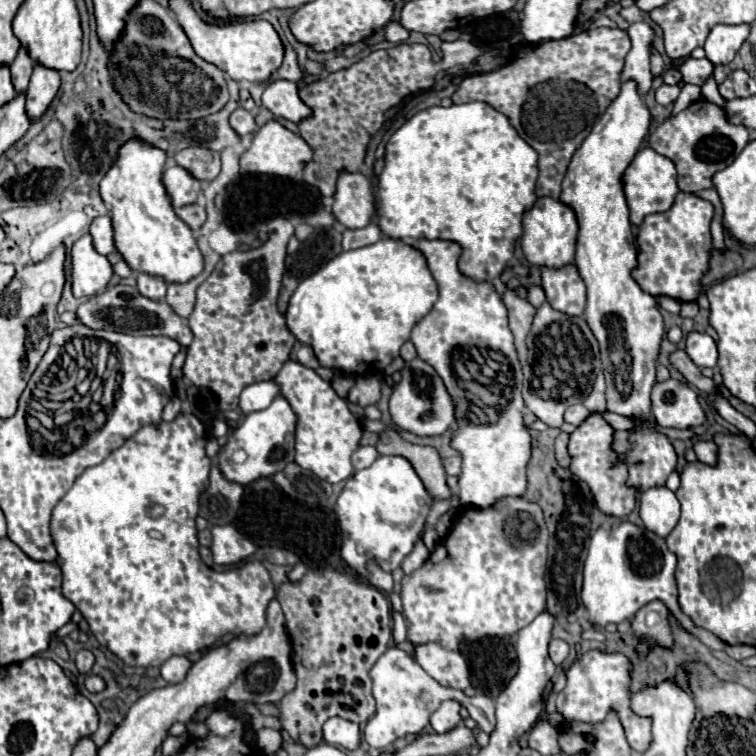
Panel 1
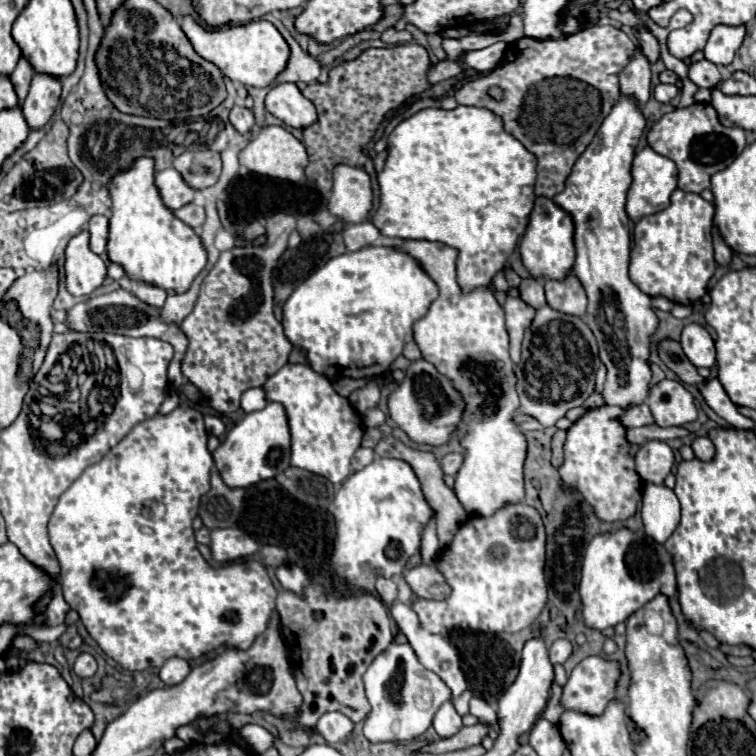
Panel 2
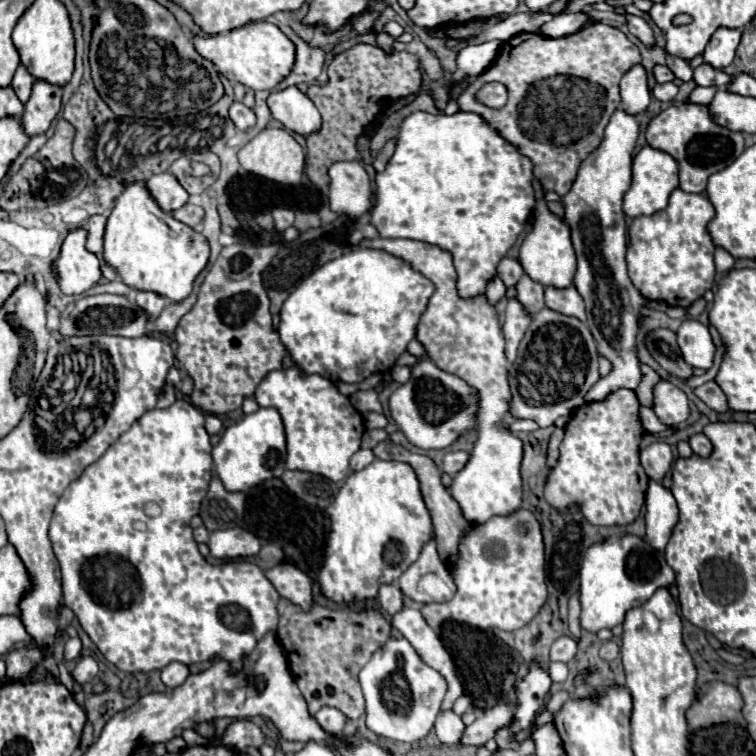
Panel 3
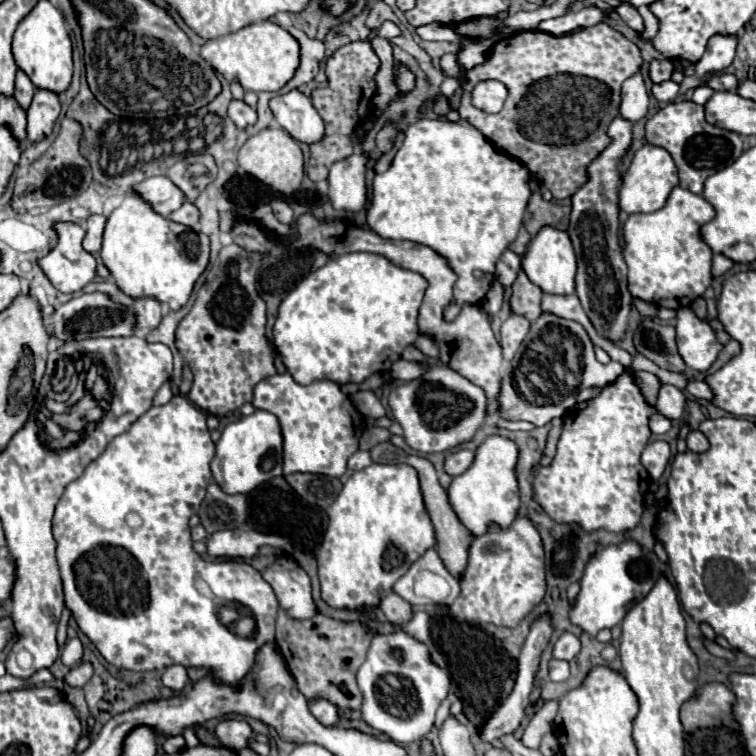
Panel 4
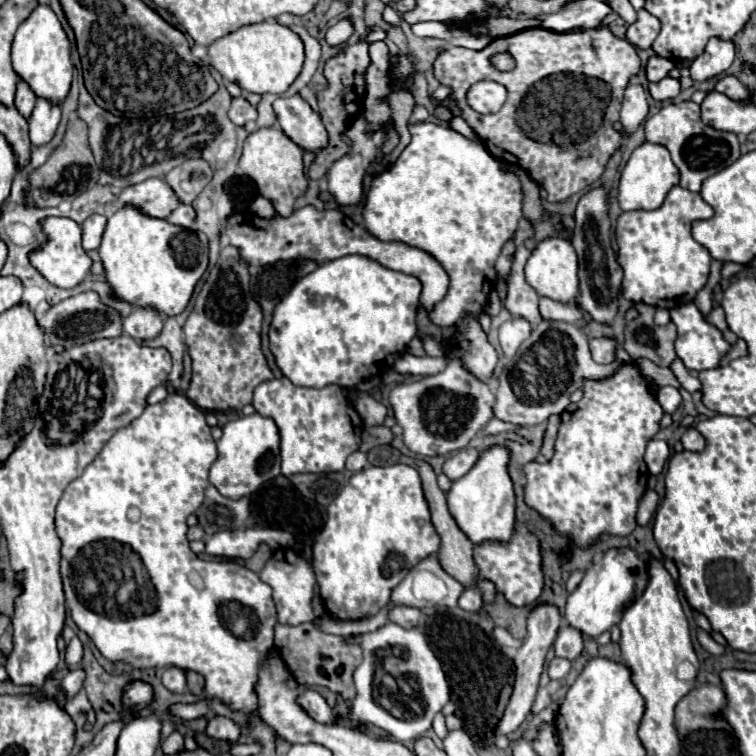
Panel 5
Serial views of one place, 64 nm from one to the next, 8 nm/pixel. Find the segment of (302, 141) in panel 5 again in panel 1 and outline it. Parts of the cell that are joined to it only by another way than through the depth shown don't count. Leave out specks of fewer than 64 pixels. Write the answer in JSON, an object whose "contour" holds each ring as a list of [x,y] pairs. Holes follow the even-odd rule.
{"contour":[[[274,80],[262,94],[262,106],[266,106],[276,118],[300,122],[310,116],[310,108],[300,100],[298,86],[288,80]]]}

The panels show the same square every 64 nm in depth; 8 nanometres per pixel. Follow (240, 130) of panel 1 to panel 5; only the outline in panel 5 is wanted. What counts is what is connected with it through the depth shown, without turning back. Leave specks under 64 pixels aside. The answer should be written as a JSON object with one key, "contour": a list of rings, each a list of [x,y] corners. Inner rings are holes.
{"contour":[[[244,96],[232,100],[228,114],[230,114],[230,120],[232,120],[236,126],[244,126],[246,122],[256,120],[256,108],[250,106]]]}

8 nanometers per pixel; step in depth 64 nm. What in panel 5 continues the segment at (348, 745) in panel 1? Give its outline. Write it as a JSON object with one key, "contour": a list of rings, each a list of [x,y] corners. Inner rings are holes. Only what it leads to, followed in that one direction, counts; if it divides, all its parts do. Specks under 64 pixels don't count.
{"contour":[[[304,690],[300,694],[300,706],[316,720],[316,722],[324,722],[324,724],[330,724],[334,722],[334,716],[332,716],[332,708],[328,706],[328,702],[316,692],[316,690]]]}

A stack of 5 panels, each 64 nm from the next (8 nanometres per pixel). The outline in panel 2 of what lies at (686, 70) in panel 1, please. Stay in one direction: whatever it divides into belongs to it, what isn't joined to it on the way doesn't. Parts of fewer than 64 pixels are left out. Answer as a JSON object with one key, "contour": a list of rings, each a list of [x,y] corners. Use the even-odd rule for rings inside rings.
{"contour":[[[706,58],[700,62],[692,62],[688,66],[688,78],[698,88],[714,88],[714,86],[718,86],[718,82],[722,82],[722,76],[720,76],[720,70],[716,68],[716,64],[708,62]]]}

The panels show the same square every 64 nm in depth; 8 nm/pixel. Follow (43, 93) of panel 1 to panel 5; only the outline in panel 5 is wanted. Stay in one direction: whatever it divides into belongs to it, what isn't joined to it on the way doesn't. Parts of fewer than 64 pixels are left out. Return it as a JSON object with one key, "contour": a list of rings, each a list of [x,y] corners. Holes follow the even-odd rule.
{"contour":[[[38,98],[36,106],[32,110],[32,116],[28,118],[32,146],[42,146],[42,144],[50,142],[56,132],[58,122],[60,122],[60,106],[52,104],[50,100]]]}

